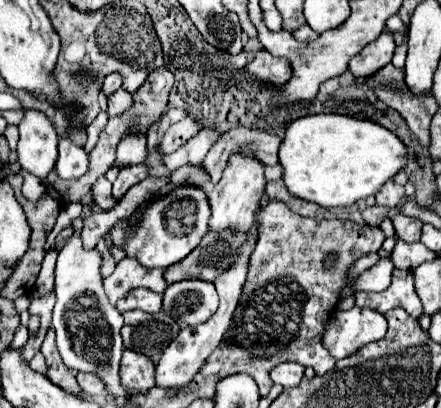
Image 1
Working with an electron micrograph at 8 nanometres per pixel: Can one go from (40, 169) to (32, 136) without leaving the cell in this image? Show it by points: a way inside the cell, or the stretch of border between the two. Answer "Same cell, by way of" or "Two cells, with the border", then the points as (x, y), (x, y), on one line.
Same cell, by way of (33, 153)

